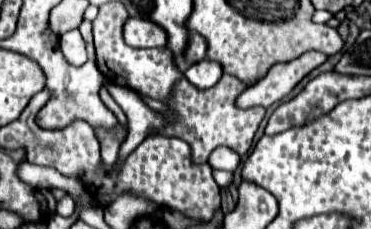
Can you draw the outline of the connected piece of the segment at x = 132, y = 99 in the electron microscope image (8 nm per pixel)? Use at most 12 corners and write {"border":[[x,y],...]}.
{"border":[[110,84],[110,94],[128,116],[128,136],[114,166],[162,126],[134,90]]}

